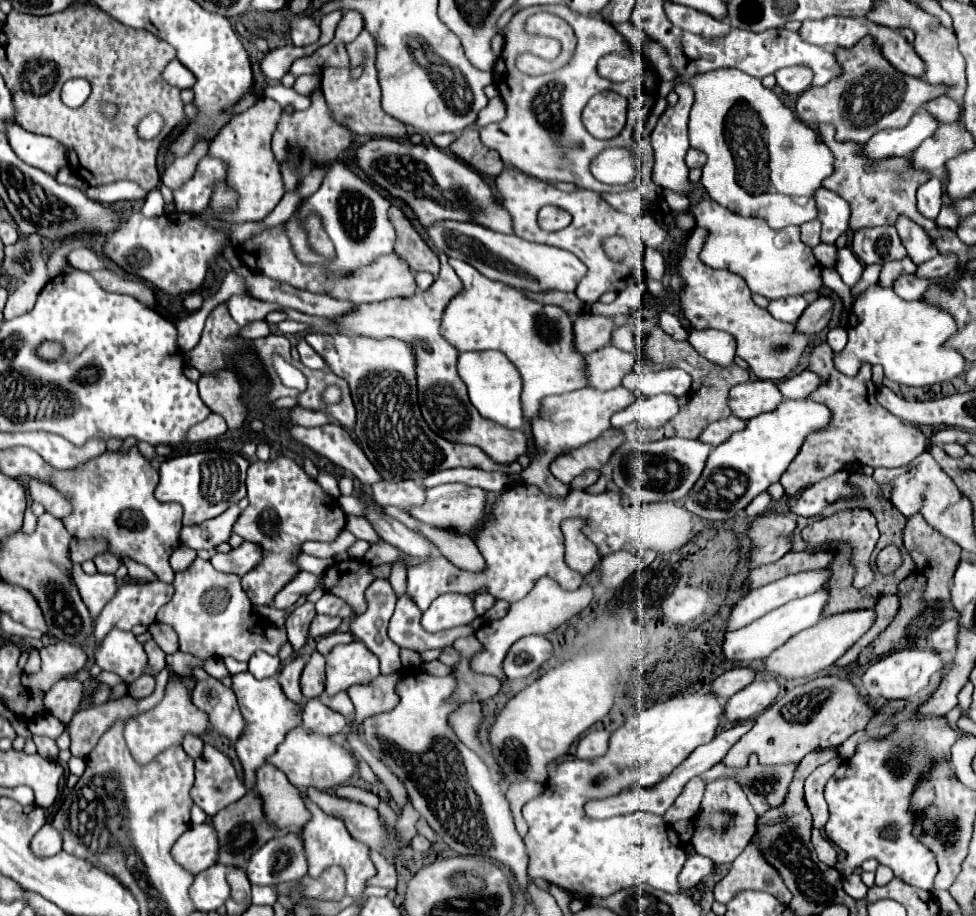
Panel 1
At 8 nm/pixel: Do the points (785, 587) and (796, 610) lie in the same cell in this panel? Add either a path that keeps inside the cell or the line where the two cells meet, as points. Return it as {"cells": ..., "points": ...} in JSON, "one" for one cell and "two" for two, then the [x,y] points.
{"cells":"two","points":[[744,627],[754,622],[754,620],[765,616],[768,612],[784,606],[789,601],[809,596],[826,586]]}

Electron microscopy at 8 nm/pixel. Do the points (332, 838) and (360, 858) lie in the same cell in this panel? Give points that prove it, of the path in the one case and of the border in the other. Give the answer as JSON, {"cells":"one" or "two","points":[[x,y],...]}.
{"cells":"one","points":[[348,847]]}

